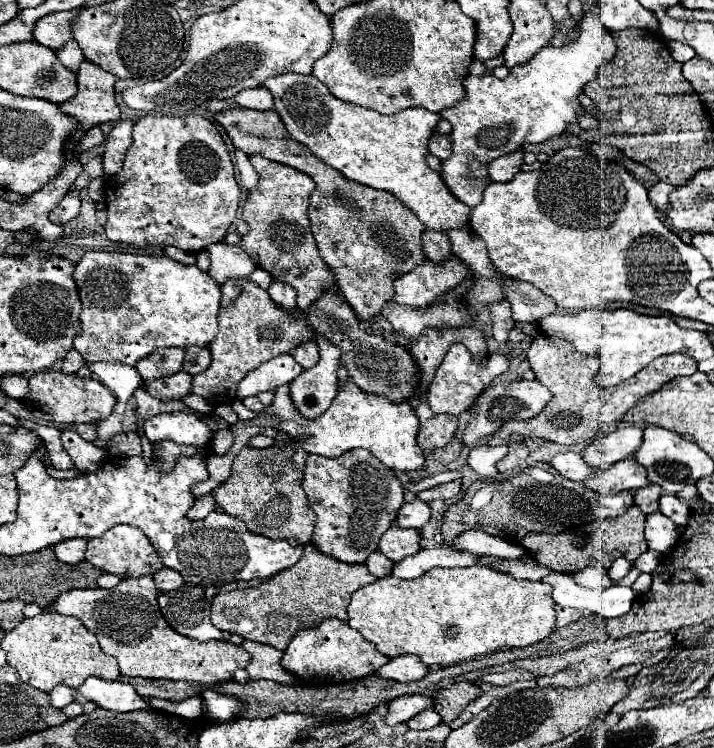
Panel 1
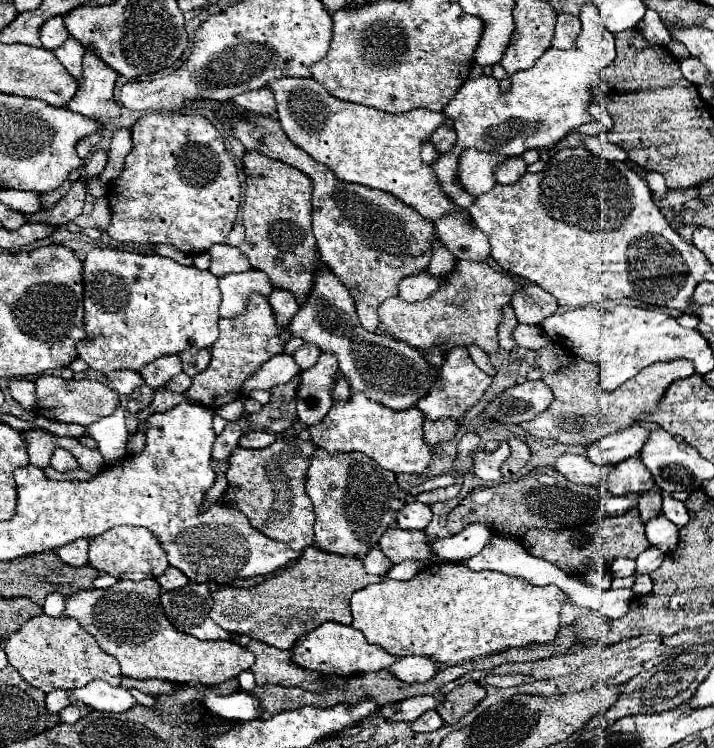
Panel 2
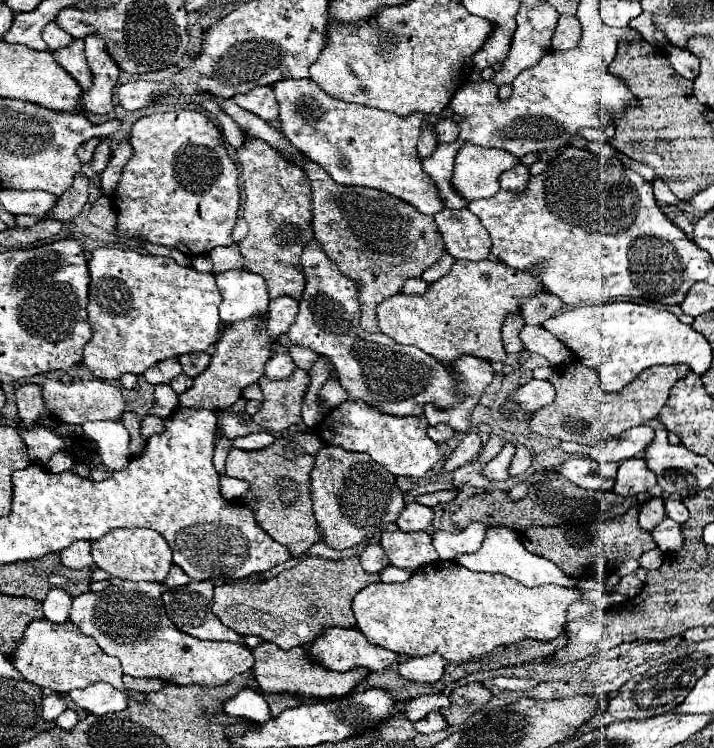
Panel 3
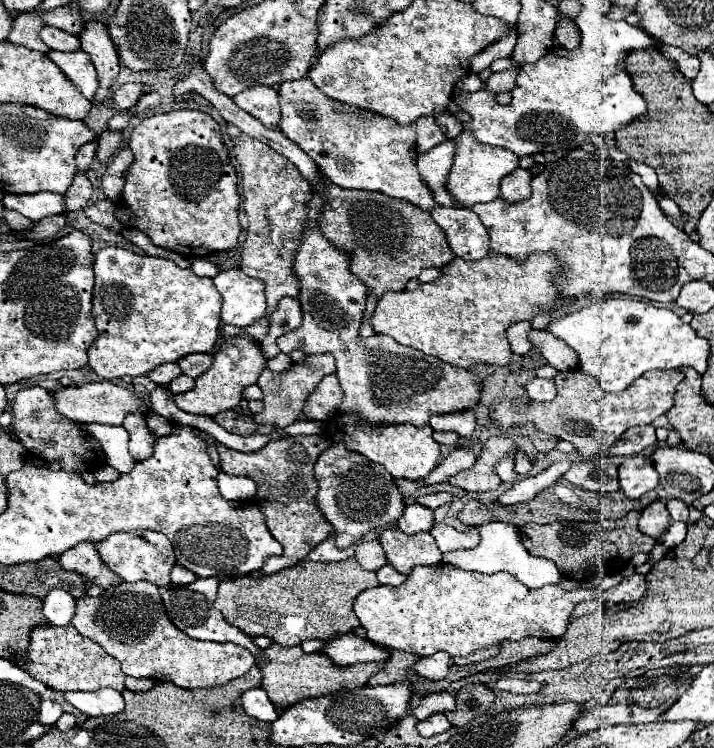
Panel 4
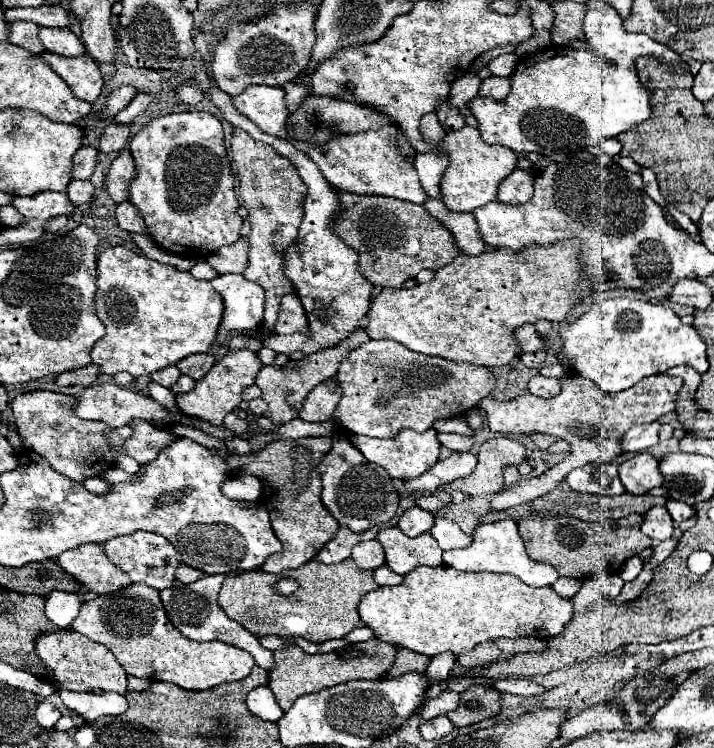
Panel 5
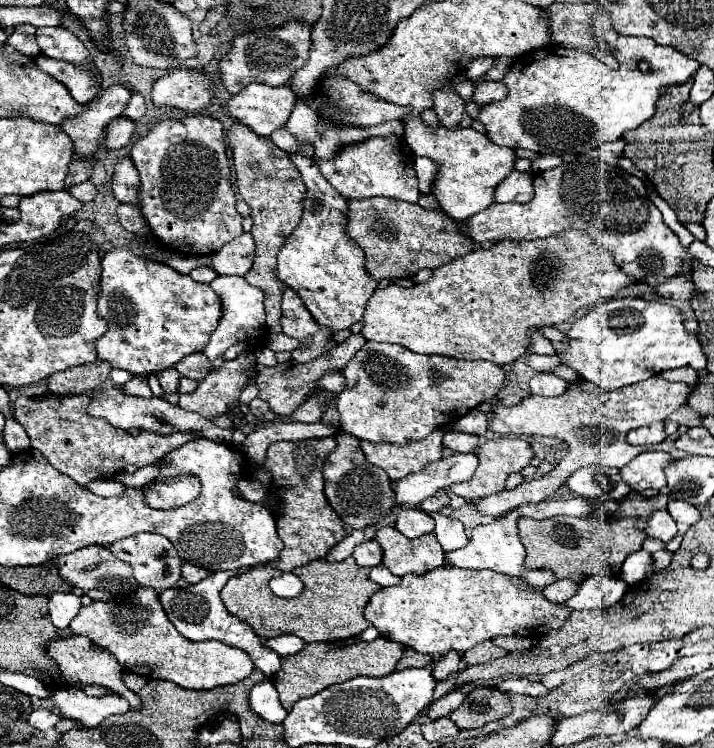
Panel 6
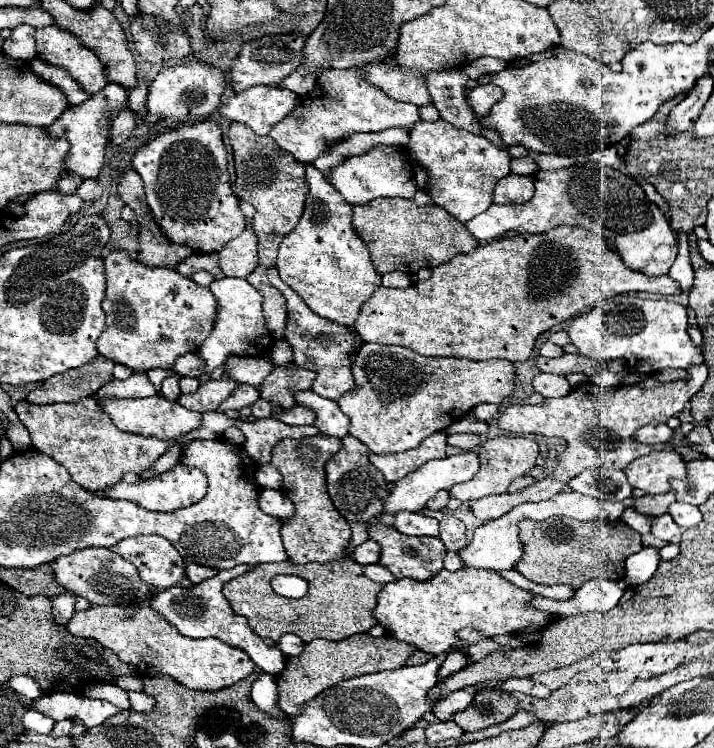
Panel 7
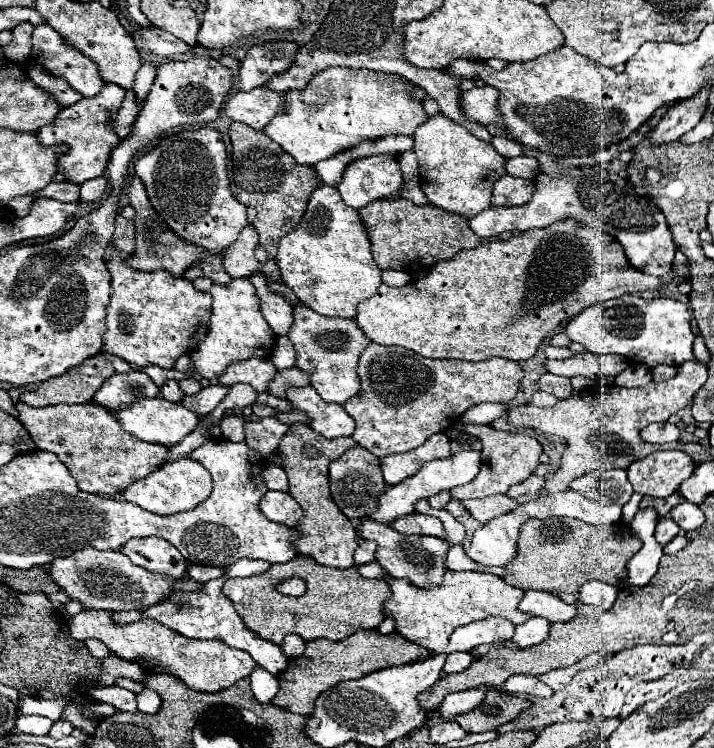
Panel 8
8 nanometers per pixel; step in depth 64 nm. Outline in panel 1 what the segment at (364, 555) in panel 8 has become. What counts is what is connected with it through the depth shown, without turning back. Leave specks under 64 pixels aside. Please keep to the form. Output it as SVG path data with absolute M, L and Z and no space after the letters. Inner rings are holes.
M376 550L376 552L372 552L372 556L368 556L366 566L368 566L370 574L374 574L376 578L384 578L384 576L388 576L392 572L394 562L390 562L380 550Z

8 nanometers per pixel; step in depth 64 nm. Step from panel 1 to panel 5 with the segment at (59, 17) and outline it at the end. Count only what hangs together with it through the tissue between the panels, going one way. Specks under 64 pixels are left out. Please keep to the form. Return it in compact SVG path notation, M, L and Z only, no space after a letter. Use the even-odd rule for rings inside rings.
M40 28L38 32L40 42L44 48L52 54L64 56L64 58L74 58L86 52L82 40L68 28Z

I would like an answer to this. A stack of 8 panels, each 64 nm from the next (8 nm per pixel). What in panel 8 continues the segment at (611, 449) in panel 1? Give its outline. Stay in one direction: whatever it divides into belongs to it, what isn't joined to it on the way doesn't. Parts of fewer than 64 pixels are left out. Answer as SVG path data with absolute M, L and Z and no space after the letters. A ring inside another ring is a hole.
M656 422L646 426L640 436L644 442L652 442L652 444L666 444L666 442L678 442L680 440L682 430L676 424L670 422Z

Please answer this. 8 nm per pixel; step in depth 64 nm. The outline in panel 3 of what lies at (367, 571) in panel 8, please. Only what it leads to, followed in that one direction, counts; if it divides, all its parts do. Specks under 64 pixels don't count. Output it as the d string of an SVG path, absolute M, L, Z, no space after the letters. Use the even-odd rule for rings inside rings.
M388 566L388 568L384 568L384 570L380 572L380 580L382 580L382 582L390 582L390 584L394 584L394 582L404 582L408 576L410 576L410 572L404 572L402 568L396 568L396 566Z

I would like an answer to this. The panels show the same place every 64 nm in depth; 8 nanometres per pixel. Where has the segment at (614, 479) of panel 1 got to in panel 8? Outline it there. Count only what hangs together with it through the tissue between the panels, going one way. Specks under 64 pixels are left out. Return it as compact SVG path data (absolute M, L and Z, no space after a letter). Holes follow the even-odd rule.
M658 450L628 466L628 480L642 496L666 498L696 470L696 462L680 450Z

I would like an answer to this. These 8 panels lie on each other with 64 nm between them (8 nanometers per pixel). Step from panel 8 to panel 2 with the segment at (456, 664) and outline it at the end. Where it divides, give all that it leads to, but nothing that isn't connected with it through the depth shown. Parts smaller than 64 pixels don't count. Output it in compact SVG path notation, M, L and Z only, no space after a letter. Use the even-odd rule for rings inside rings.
M406 656L406 658L396 660L388 670L396 678L400 678L404 682L428 682L428 680L432 680L438 674L440 664L434 662L428 656L424 656L424 658L420 658L420 656Z

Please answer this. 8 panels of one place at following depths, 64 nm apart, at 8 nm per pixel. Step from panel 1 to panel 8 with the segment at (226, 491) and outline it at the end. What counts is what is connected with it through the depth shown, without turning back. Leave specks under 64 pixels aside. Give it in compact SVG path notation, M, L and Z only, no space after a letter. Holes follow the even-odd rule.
M302 422L290 424L288 434L282 438L278 446L280 456L284 460L282 468L288 474L290 494L294 496L294 500L302 506L306 514L304 522L296 528L306 534L302 540L298 540L298 554L312 556L318 564L324 564L330 568L352 568L354 566L352 554L358 548L356 528L338 510L338 506L332 500L330 488L328 488L328 466L354 446L356 446L354 438L328 440L324 436L318 436L312 428L308 428Z

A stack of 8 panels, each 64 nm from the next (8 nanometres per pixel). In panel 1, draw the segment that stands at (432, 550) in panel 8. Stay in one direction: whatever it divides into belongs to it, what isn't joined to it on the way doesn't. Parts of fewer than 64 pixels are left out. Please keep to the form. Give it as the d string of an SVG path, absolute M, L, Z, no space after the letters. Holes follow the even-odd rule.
M390 526L380 538L378 548L392 562L400 562L406 556L418 554L422 550L420 542L422 542L420 530L406 530L400 526Z

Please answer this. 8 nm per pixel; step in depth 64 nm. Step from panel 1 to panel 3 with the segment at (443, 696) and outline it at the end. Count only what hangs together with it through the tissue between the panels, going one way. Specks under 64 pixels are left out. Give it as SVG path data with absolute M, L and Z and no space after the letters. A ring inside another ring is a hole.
M478 682L458 686L450 694L450 700L452 700L450 708L442 708L440 714L446 718L450 726L460 726L472 714L480 712L490 702L490 698L492 698L490 690Z

